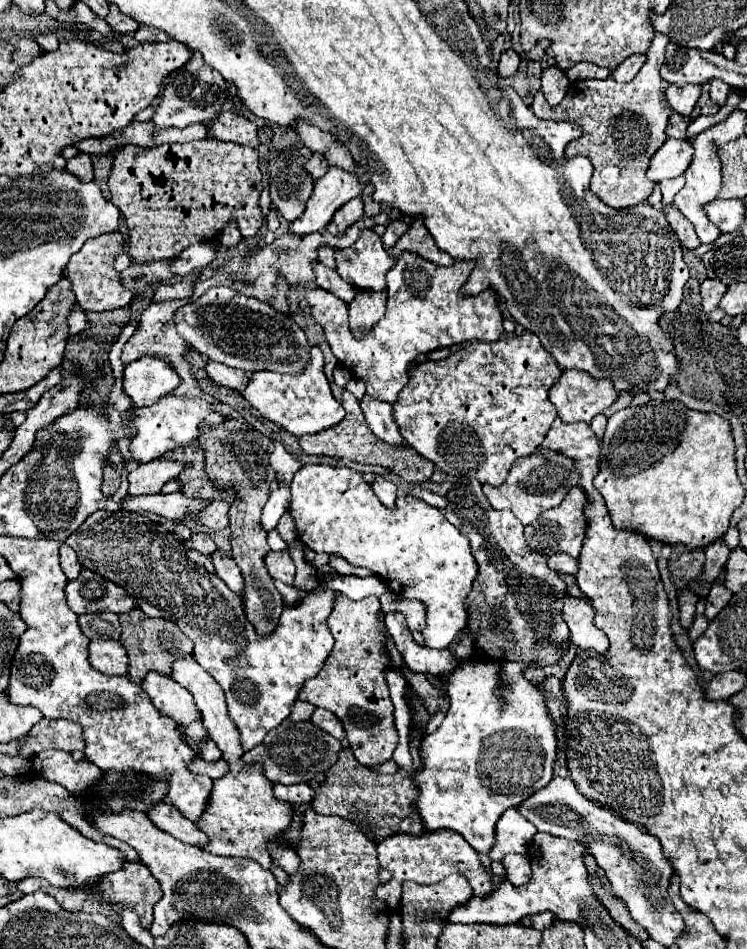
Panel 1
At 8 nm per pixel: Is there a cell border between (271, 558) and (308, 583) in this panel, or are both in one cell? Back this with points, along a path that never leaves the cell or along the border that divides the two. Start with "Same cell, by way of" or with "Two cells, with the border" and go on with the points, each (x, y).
Two cells, with the border (289, 549), (290, 554), (294, 559), (294, 564), (296, 565), (296, 575), (294, 578), (294, 583), (292, 585)

